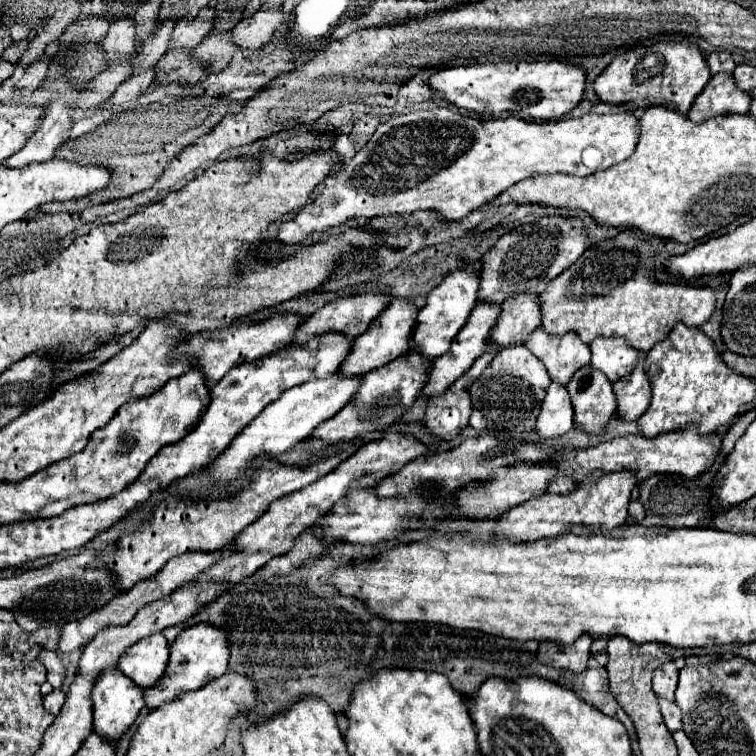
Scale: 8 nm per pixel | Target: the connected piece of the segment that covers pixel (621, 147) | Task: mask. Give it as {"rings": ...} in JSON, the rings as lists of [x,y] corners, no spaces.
{"rings":[[[441,106],[433,110],[409,112],[405,116],[393,116],[385,124],[379,124],[371,140],[353,156],[351,162],[341,166],[333,182],[293,220],[281,224],[275,242],[291,246],[305,242],[307,236],[323,232],[327,228],[339,226],[351,218],[377,218],[391,214],[411,214],[417,210],[433,210],[439,220],[451,222],[459,220],[465,214],[479,210],[481,206],[495,200],[509,186],[537,176],[537,174],[577,174],[587,176],[609,166],[623,162],[635,150],[639,138],[639,124],[635,112],[617,112],[617,114],[587,114],[581,118],[567,118],[559,122],[525,122],[519,118],[497,118],[481,120],[477,116],[463,116],[455,106]]]}

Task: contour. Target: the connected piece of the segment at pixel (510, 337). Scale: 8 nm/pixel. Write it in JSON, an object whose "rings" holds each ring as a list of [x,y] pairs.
{"rings":[[[515,294],[501,304],[501,314],[489,334],[485,352],[501,350],[513,344],[525,344],[529,334],[541,324],[539,296]]]}

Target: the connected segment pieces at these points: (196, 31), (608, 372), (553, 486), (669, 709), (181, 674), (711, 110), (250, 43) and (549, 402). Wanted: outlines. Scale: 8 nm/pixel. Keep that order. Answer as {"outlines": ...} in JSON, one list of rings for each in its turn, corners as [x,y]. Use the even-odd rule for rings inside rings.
{"outlines":[[[[201,8],[197,18],[181,18],[175,22],[175,30],[171,34],[169,50],[193,50],[213,28],[207,20],[215,18],[213,8]]],[[[595,338],[591,342],[591,366],[603,372],[611,382],[631,374],[639,360],[639,352],[623,338]]],[[[559,474],[549,484],[549,492],[555,492],[555,494],[569,494],[571,490],[575,490],[575,482],[569,476],[565,476],[565,474]]],[[[659,696],[659,706],[661,706],[661,714],[663,714],[663,720],[665,720],[665,726],[671,732],[681,730],[683,728],[683,722],[681,722],[681,710],[677,708],[677,704]]],[[[205,622],[185,628],[177,636],[177,640],[171,644],[171,660],[167,666],[167,674],[157,686],[145,690],[147,708],[159,708],[161,704],[169,702],[171,698],[181,696],[183,692],[199,690],[209,680],[223,676],[227,672],[227,664],[229,664],[229,640],[223,634],[223,630]]],[[[715,74],[695,98],[687,118],[691,122],[705,122],[719,114],[747,114],[749,106],[751,98],[743,90],[737,90],[731,74]]],[[[261,8],[249,18],[243,18],[233,30],[231,38],[237,48],[243,50],[261,50],[269,44],[275,28],[283,22],[279,8]]],[[[551,384],[541,406],[541,414],[535,424],[535,434],[543,440],[563,436],[573,428],[573,410],[567,388],[561,384]]]]}

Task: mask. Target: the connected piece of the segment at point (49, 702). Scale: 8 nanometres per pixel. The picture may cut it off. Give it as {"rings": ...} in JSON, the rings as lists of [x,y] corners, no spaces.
{"rings":[[[53,690],[51,694],[47,694],[47,696],[43,698],[43,706],[45,706],[45,710],[51,712],[53,716],[59,714],[63,702],[65,702],[65,694],[63,694],[61,690]]]}

